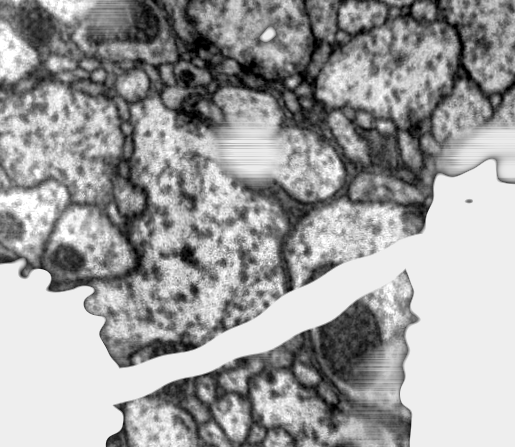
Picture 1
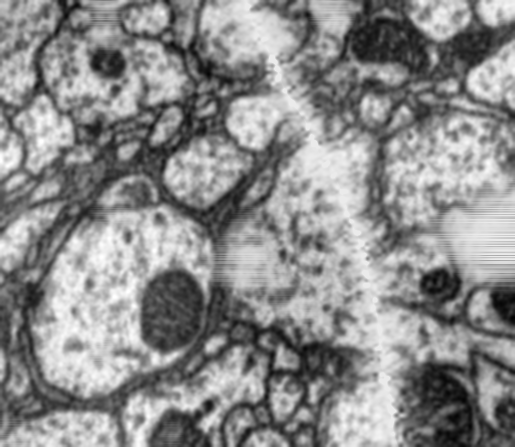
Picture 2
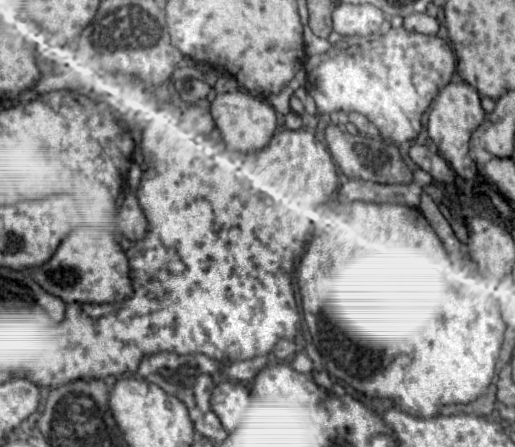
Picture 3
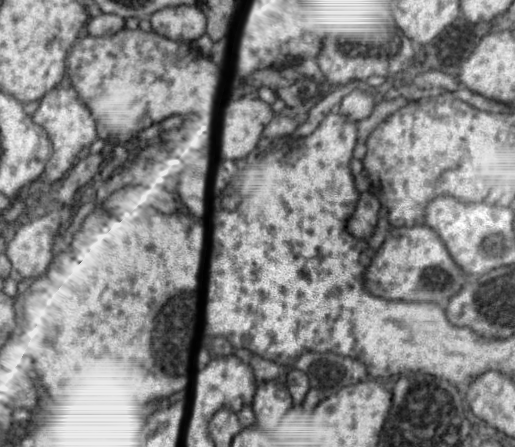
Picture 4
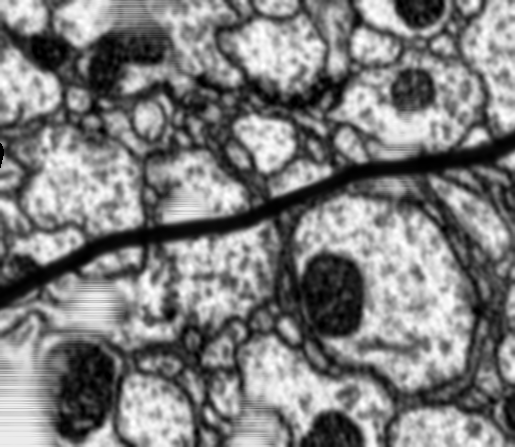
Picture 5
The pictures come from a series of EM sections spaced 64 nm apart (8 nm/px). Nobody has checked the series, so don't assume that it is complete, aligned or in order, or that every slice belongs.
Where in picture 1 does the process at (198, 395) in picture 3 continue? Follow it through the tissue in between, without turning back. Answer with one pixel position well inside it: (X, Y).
(205, 388)

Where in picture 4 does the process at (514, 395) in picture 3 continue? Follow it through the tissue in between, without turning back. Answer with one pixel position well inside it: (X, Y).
(20, 396)

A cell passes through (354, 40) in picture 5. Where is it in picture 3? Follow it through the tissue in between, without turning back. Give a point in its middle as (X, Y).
(353, 20)

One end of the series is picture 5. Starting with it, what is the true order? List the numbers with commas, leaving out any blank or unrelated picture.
5, 2, 1, 4, 3

